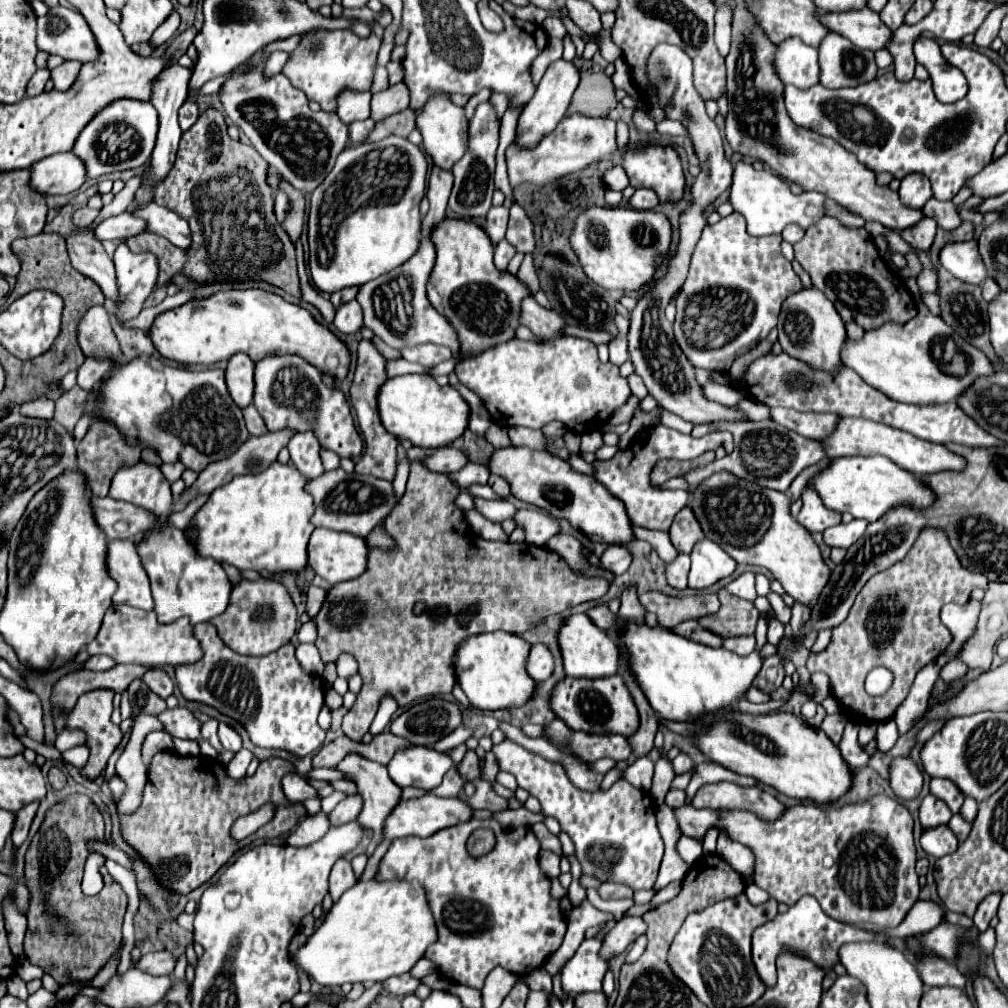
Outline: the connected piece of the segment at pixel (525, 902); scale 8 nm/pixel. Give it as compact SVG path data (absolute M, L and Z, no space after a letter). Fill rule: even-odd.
M470 819L468 823L436 831L436 835L430 835L428 839L416 839L414 835L396 839L396 843L390 843L386 855L382 857L374 879L418 879L422 883L430 911L438 927L438 941L432 943L432 947L428 947L424 957L430 959L446 979L482 989L486 975L496 965L504 967L510 973L526 975L542 967L546 957L552 955L562 943L562 937L566 933L566 919L560 913L558 901L550 897L550 879L538 867L538 853L540 843L530 827L504 829L494 819ZM480 827L494 831L496 845L490 853L482 857L472 857L466 849L466 841Z

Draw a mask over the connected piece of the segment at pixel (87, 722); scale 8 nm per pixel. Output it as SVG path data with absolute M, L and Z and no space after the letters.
M94 689L94 691L88 691L84 693L76 707L72 709L70 717L68 717L68 727L70 729L84 729L86 735L88 735L88 745L90 745L90 759L86 763L86 767L82 769L82 773L86 777L96 777L104 767L106 767L106 761L108 757L112 755L112 751L116 749L116 745L120 743L122 739L122 731L118 725L114 725L110 721L110 713L112 713L112 697L114 697L114 691L110 689Z

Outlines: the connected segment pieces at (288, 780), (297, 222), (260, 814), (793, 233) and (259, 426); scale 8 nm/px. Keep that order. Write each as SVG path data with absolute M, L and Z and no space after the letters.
M288 773L282 779L282 787L284 787L284 795L290 801L306 801L306 799L320 799L318 791L302 777L302 775L294 775Z
M280 177L280 187L276 187L276 191L284 191L288 195L288 201L292 201L292 209L288 209L288 219L284 219L284 229L290 235L290 239L298 243L304 227L304 195L296 191L282 177Z
M267 803L264 807L260 807L258 811L250 813L250 815L244 815L240 817L234 827L232 827L232 837L234 839L246 839L248 835L252 835L254 831L258 831L262 825L266 825L270 821L275 813L275 807L271 803Z
M788 225L784 231L782 231L782 237L784 237L784 241L788 241L788 243L798 243L802 237L804 237L804 229L800 229L798 225Z
M248 405L244 409L244 419L246 419L246 427L248 427L250 435L266 435L268 433L268 429L266 429L266 425L254 405Z

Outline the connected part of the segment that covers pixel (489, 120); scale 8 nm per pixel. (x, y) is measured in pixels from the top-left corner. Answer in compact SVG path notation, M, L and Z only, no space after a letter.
M482 103L476 107L476 113L470 121L470 145L466 155L456 163L456 167L452 167L454 173L454 189L450 195L450 211L454 211L454 215L458 219L474 219L474 217L486 217L488 209L492 207L492 193L494 193L494 155L496 155L496 147L498 147L498 119L494 115L494 109L490 107L490 103Z

